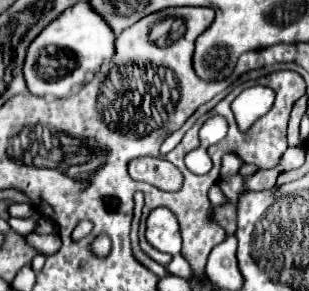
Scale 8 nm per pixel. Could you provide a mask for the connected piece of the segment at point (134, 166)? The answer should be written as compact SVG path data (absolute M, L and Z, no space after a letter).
M135 158L129 164L129 174L133 180L149 182L165 192L177 192L183 186L183 174L165 158Z

